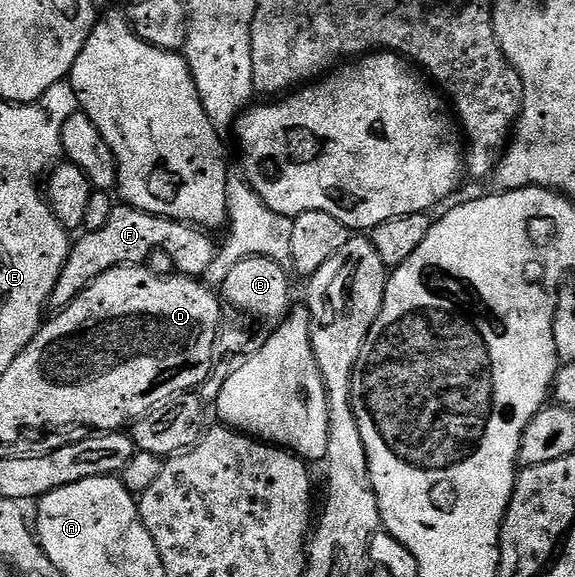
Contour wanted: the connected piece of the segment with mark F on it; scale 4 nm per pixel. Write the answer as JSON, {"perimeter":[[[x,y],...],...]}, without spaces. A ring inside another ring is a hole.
{"perimeter":[[[125,203],[113,209],[108,223],[104,223],[100,231],[83,232],[81,236],[79,241],[77,238],[71,244],[68,259],[56,279],[54,293],[48,302],[51,310],[57,311],[72,303],[100,275],[123,265],[141,266],[155,251],[168,255],[174,273],[183,277],[202,279],[206,272],[214,269],[216,241],[214,245],[210,238],[213,236],[197,227],[181,221],[169,221],[167,217],[157,217]]]}

